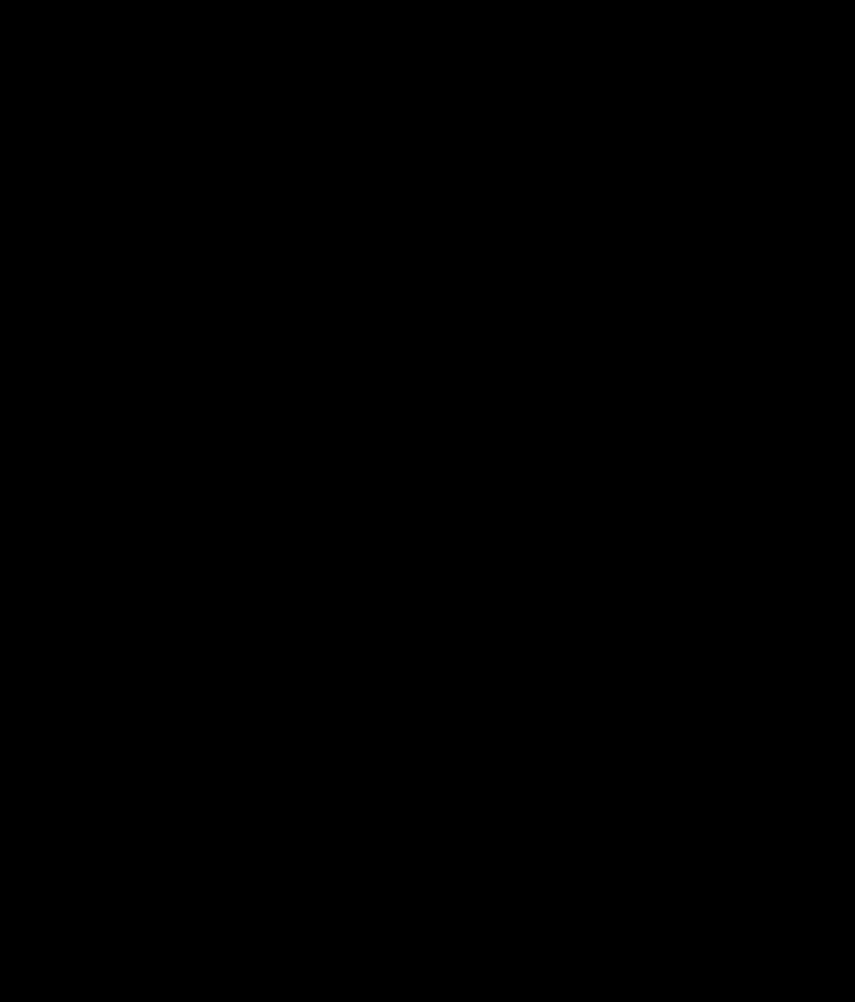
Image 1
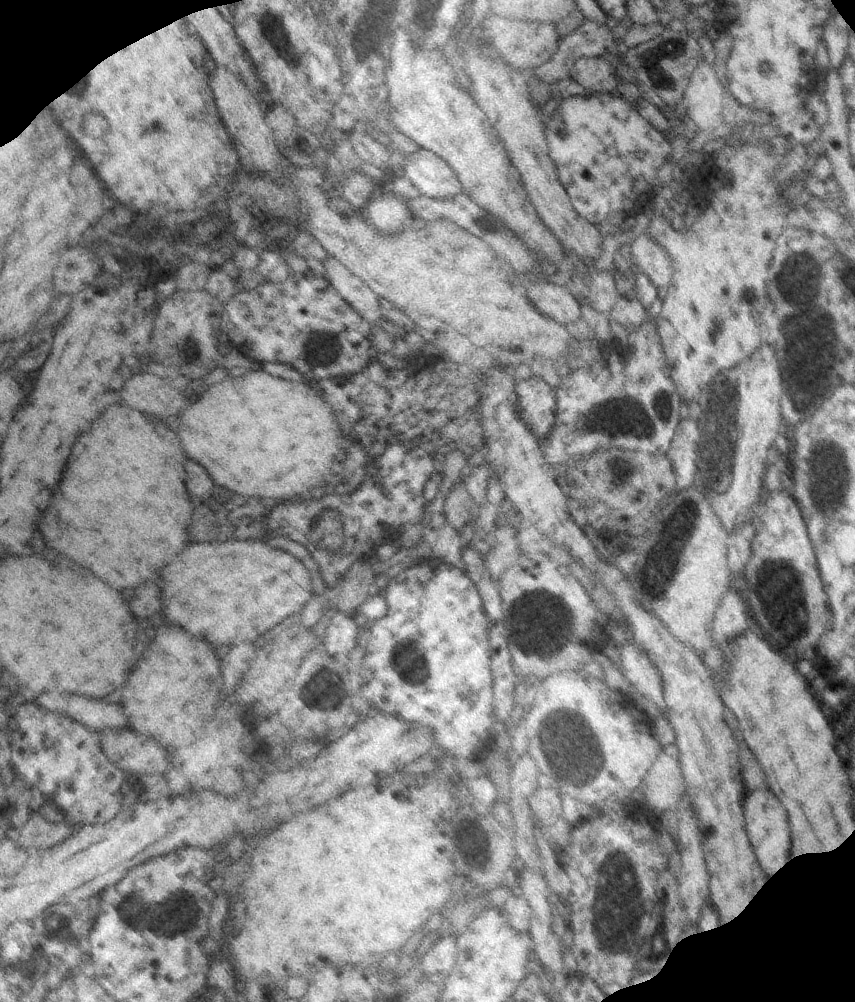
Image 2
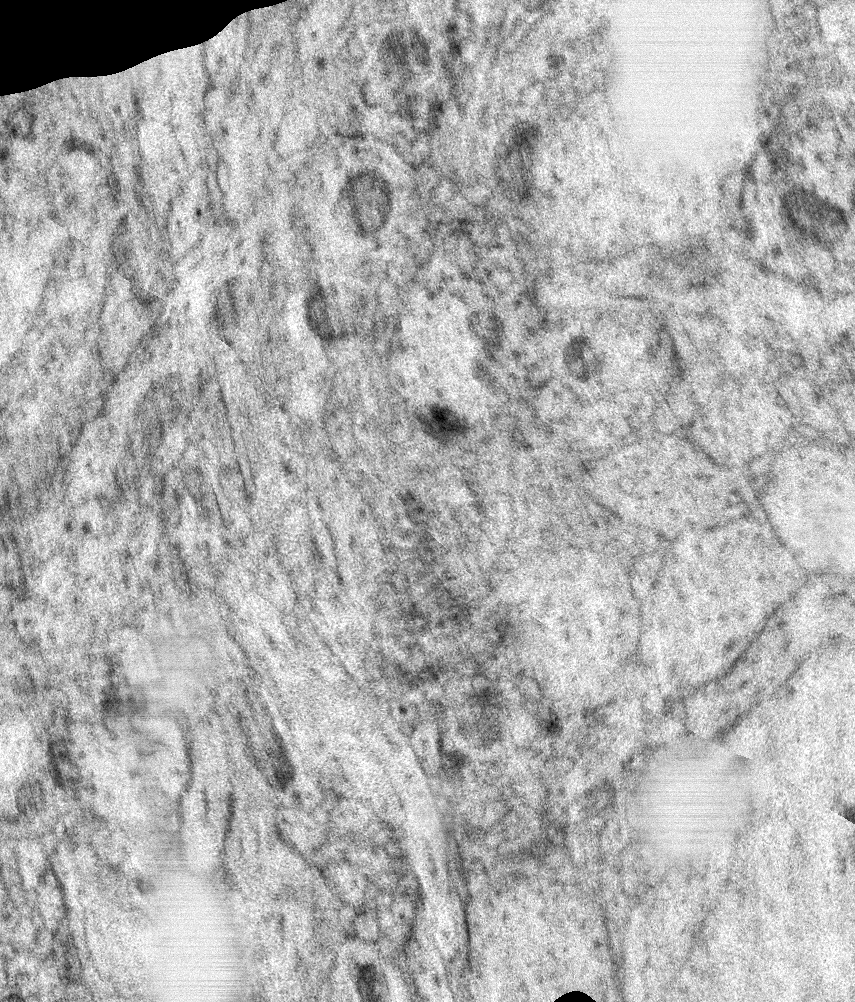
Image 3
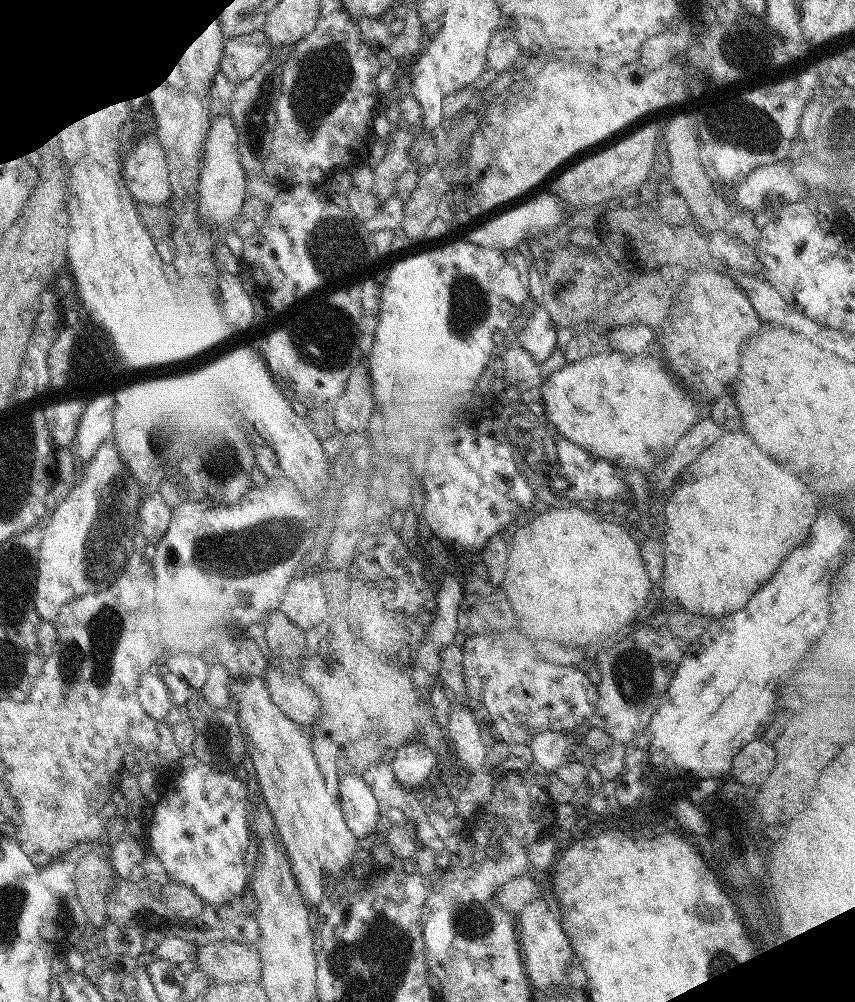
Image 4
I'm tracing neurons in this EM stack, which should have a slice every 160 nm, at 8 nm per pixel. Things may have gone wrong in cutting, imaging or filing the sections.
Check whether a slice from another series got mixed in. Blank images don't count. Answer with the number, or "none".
none

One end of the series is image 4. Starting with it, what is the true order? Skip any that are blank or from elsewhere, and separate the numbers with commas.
4, 2, 3

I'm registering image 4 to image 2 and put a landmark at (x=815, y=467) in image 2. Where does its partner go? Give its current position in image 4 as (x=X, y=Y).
(x=17, y=459)

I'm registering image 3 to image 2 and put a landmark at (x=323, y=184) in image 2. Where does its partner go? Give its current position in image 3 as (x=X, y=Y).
(x=405, y=860)

